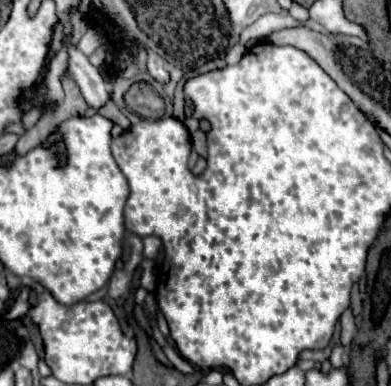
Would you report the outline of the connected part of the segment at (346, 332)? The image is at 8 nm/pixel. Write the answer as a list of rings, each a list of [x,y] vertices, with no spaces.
[[[345,310],[343,316],[341,316],[341,340],[343,340],[341,344],[343,344],[343,346],[349,346],[349,344],[351,344],[349,340],[353,340],[355,332],[357,332],[357,328],[355,328],[355,318],[353,318],[351,310]]]

